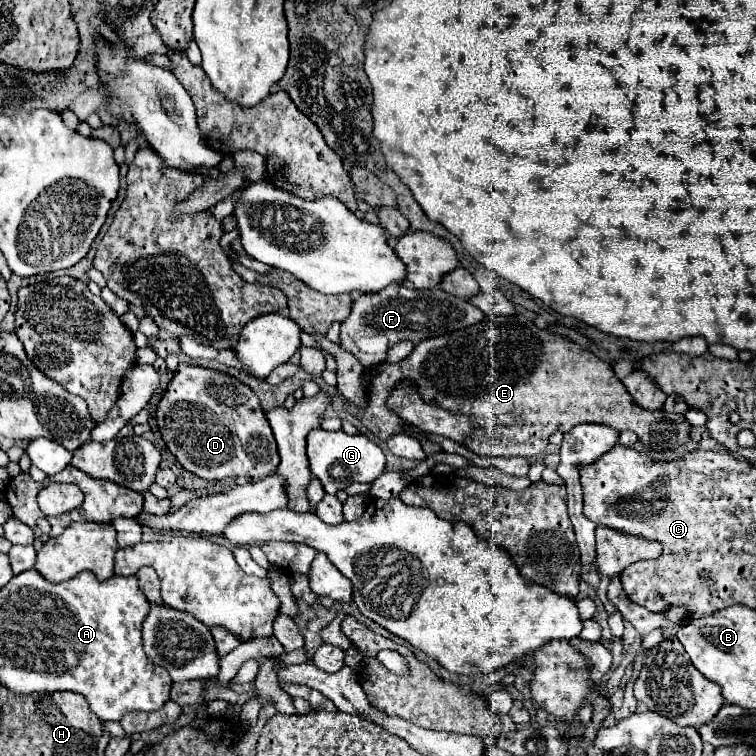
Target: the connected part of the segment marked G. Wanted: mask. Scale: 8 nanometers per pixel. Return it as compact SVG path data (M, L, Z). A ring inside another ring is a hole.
M322 427L312 429L308 433L308 459L310 459L310 471L316 479L322 481L324 491L330 495L336 495L336 491L346 489L352 481L358 483L372 483L384 473L386 457L384 451L366 435L348 435L342 429L340 431L326 431Z

